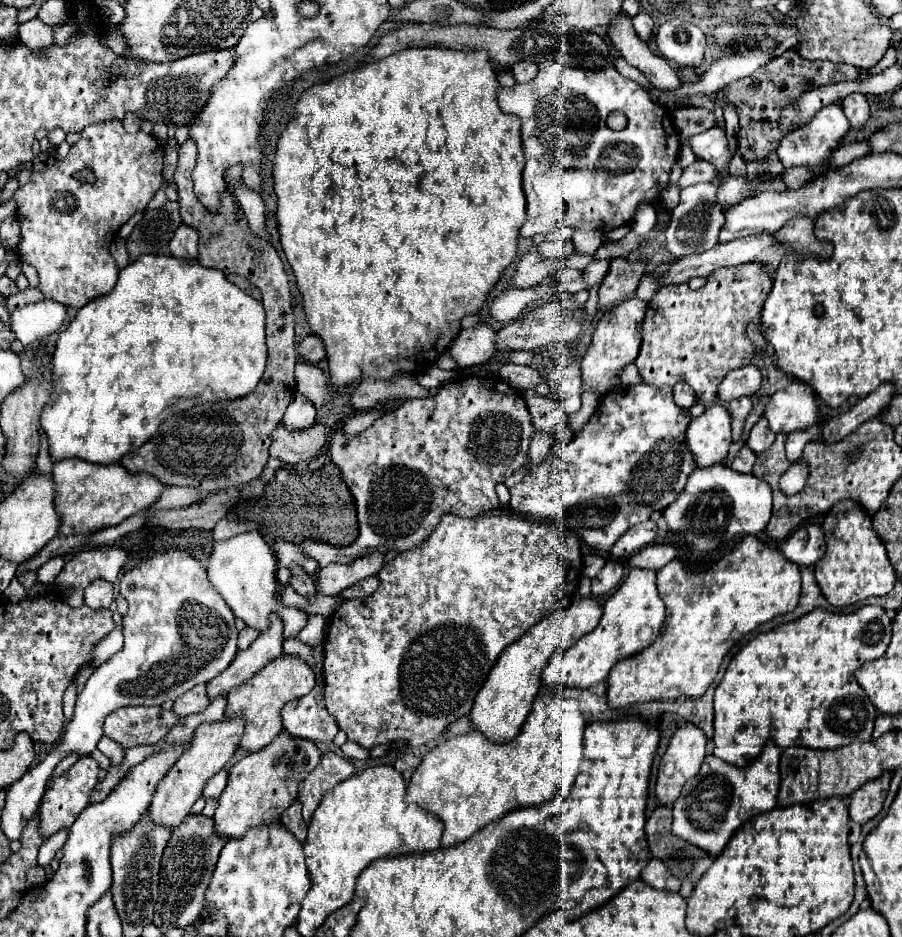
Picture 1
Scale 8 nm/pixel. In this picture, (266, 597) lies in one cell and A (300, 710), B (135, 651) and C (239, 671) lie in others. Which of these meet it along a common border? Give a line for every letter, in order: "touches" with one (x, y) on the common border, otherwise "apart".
A: apart
B: touches (218, 592)
C: touches (279, 618)

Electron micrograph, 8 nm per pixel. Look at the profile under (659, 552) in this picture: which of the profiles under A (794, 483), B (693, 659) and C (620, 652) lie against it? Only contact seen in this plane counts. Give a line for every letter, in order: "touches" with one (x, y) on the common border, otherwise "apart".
A: apart
B: touches (667, 563)
C: touches (642, 567)

